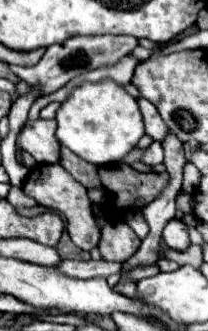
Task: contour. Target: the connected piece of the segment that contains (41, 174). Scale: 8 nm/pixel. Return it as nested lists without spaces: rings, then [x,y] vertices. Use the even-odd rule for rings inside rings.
[[[38,164],[36,168],[32,168],[22,184],[22,190],[26,196],[34,198],[40,206],[60,212],[66,218],[66,230],[72,238],[72,242],[82,248],[82,250],[92,250],[98,240],[100,240],[100,228],[96,226],[94,214],[92,214],[92,206],[88,200],[88,190],[78,184],[60,164]]]

